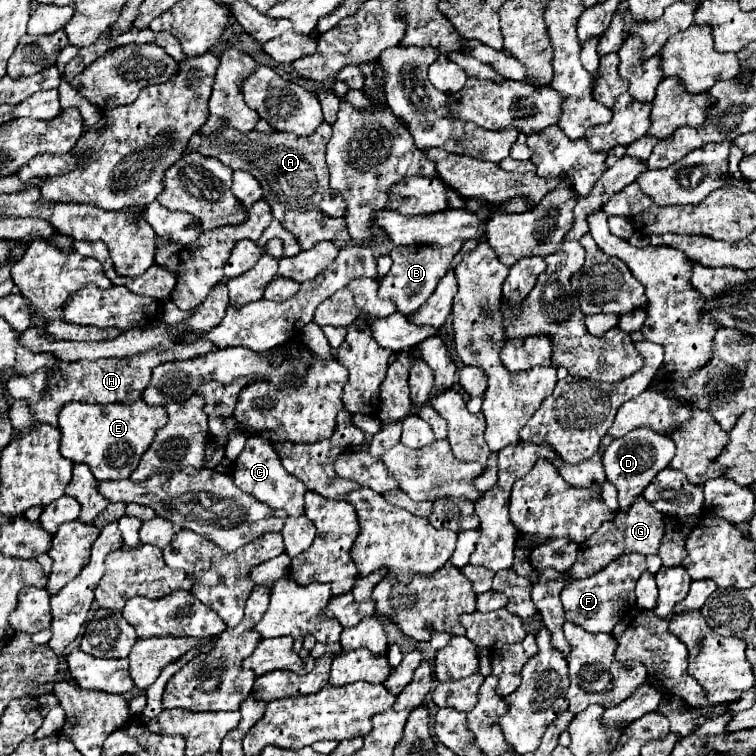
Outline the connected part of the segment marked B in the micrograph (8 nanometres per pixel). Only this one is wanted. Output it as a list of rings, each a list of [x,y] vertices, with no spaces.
[[[462,242],[444,246],[444,248],[430,248],[430,246],[418,246],[418,248],[398,248],[392,250],[390,256],[394,260],[388,276],[384,280],[380,280],[380,290],[378,296],[380,298],[388,298],[398,306],[398,312],[410,316],[412,312],[416,312],[434,292],[438,280],[448,272],[450,268],[450,260],[458,254]]]

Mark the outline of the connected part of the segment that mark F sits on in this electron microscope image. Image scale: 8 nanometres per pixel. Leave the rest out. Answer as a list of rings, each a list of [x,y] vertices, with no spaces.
[[[628,554],[616,558],[612,564],[608,564],[608,568],[604,568],[604,572],[598,572],[592,578],[566,584],[560,594],[566,620],[582,626],[586,632],[612,632],[616,622],[620,622],[624,614],[636,608],[634,586],[642,572],[646,572],[646,558],[642,554]]]

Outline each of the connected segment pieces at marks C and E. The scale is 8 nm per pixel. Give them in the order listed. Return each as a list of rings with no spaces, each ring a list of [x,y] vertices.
[[[250,436],[246,440],[244,452],[236,458],[234,462],[234,484],[238,488],[242,488],[244,492],[252,494],[256,500],[268,504],[270,508],[282,508],[288,512],[288,516],[300,516],[304,514],[304,494],[308,492],[308,488],[304,486],[302,480],[298,480],[296,476],[290,476],[280,458],[276,456],[274,448],[270,446],[270,442],[262,436]]]
[[[134,400],[130,404],[66,404],[60,412],[60,452],[72,462],[84,462],[90,466],[96,480],[120,480],[130,478],[136,470],[138,460],[152,444],[156,430],[160,430],[168,422],[166,410],[156,406],[148,406],[142,400]]]

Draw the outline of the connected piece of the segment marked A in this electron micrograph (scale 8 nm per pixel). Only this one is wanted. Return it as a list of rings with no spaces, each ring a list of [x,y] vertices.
[[[322,122],[310,136],[296,136],[288,132],[236,132],[234,128],[222,126],[210,136],[194,132],[188,140],[188,152],[200,152],[218,158],[224,166],[232,170],[246,170],[256,180],[260,180],[264,190],[264,200],[272,206],[272,216],[282,222],[284,214],[300,208],[316,208],[330,218],[346,216],[346,202],[340,192],[328,186],[328,166],[326,166],[326,144],[332,136],[332,126]]]

